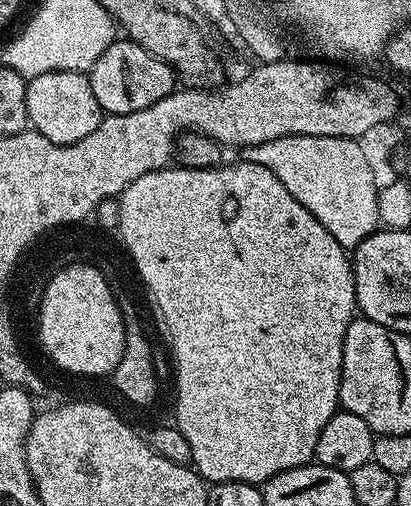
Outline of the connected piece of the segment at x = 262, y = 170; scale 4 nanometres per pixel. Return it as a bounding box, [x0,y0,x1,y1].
[119,159,358,487]

